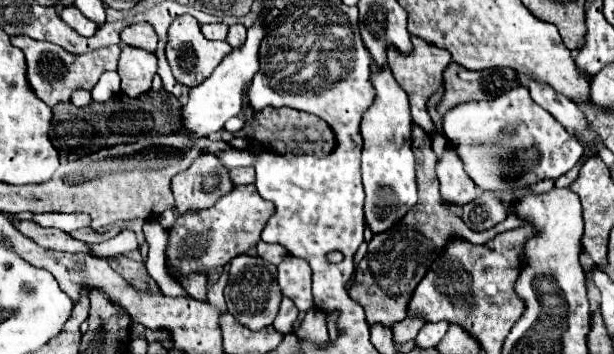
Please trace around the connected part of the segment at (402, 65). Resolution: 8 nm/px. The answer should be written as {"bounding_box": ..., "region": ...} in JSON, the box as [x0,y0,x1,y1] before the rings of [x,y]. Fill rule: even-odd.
{"bounding_box":[388,36,452,134],"region":[[[412,36],[412,44],[414,44],[414,48],[410,52],[398,52],[394,46],[390,46],[388,48],[388,66],[392,68],[392,74],[394,74],[396,82],[406,90],[406,94],[410,98],[412,122],[418,124],[420,128],[424,128],[426,134],[432,134],[434,124],[432,124],[432,118],[428,114],[426,102],[430,100],[430,96],[440,86],[444,86],[444,70],[452,62],[452,58],[450,58],[448,50],[442,50],[442,48],[438,48],[438,46],[434,46],[426,40],[420,40],[418,36]]]}

